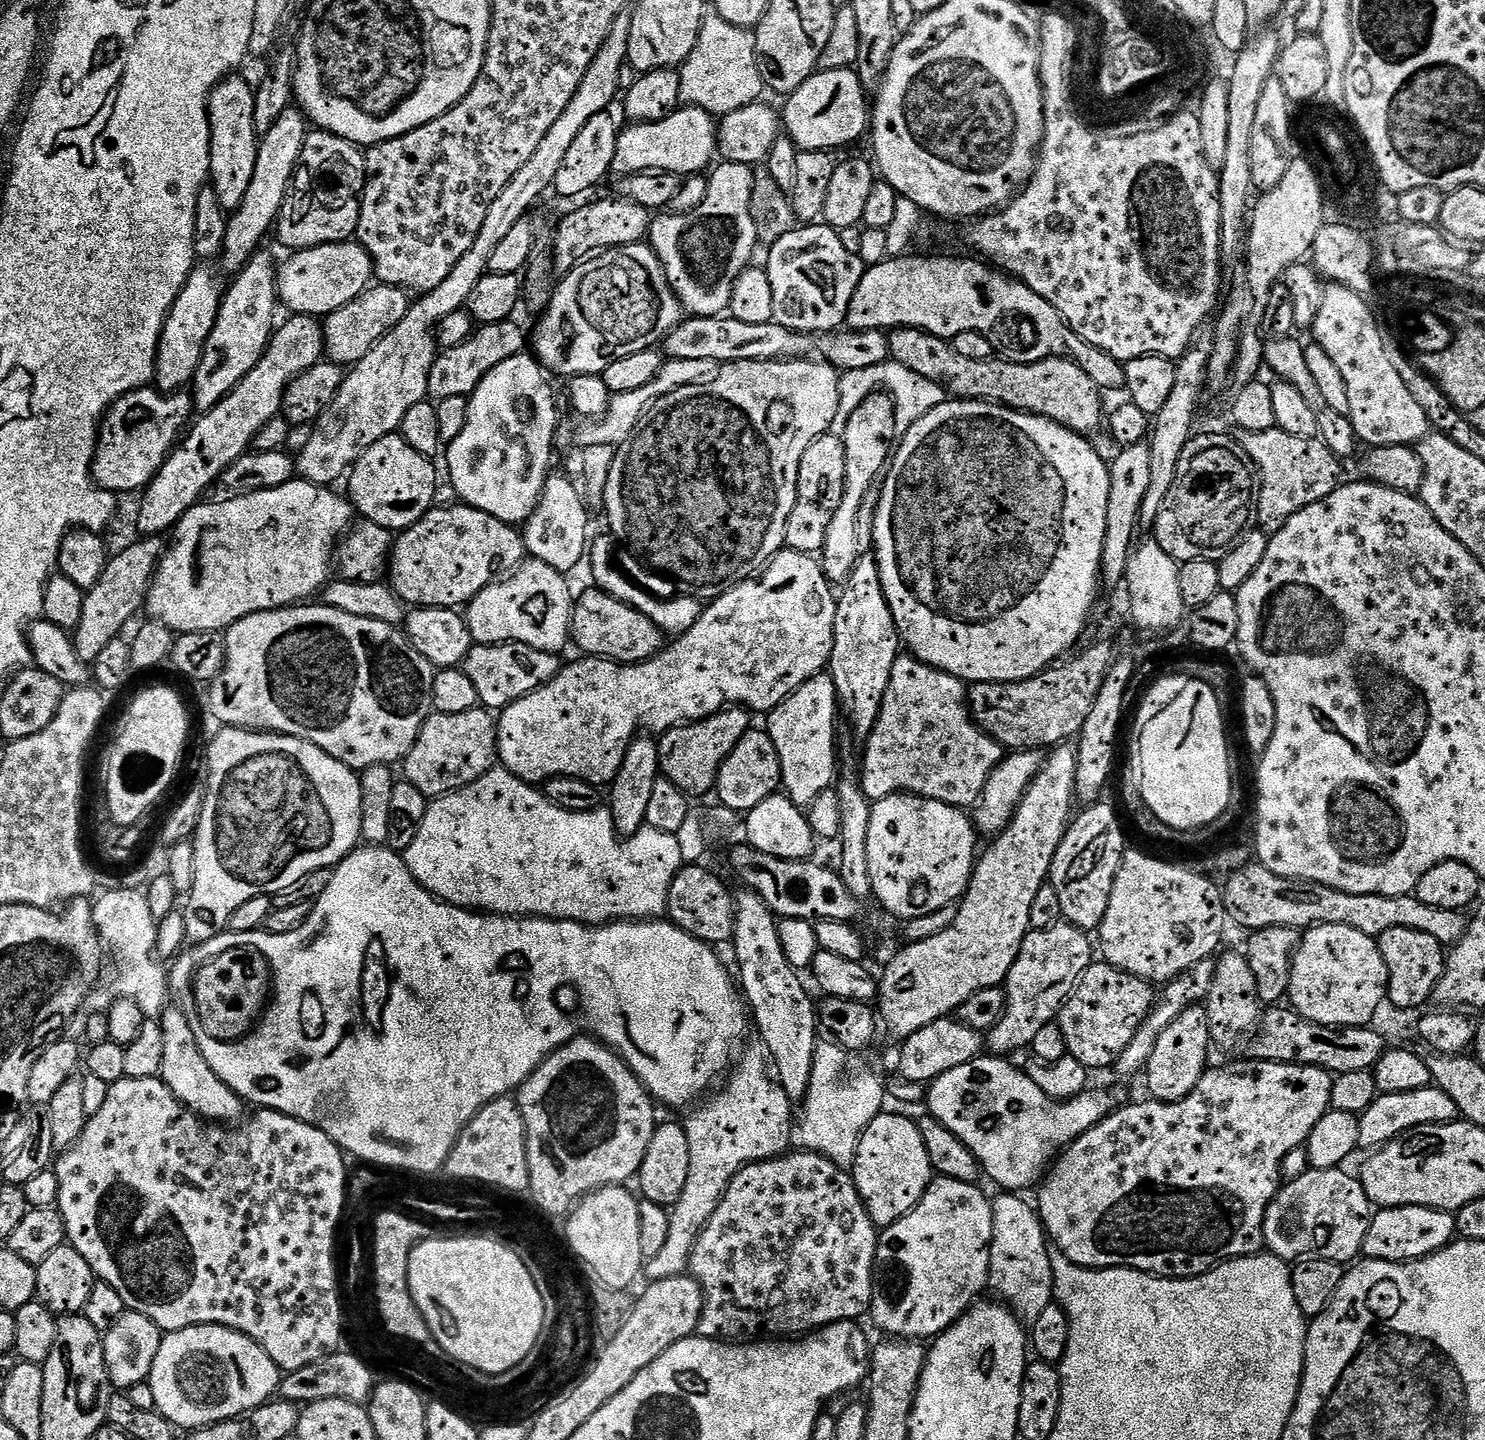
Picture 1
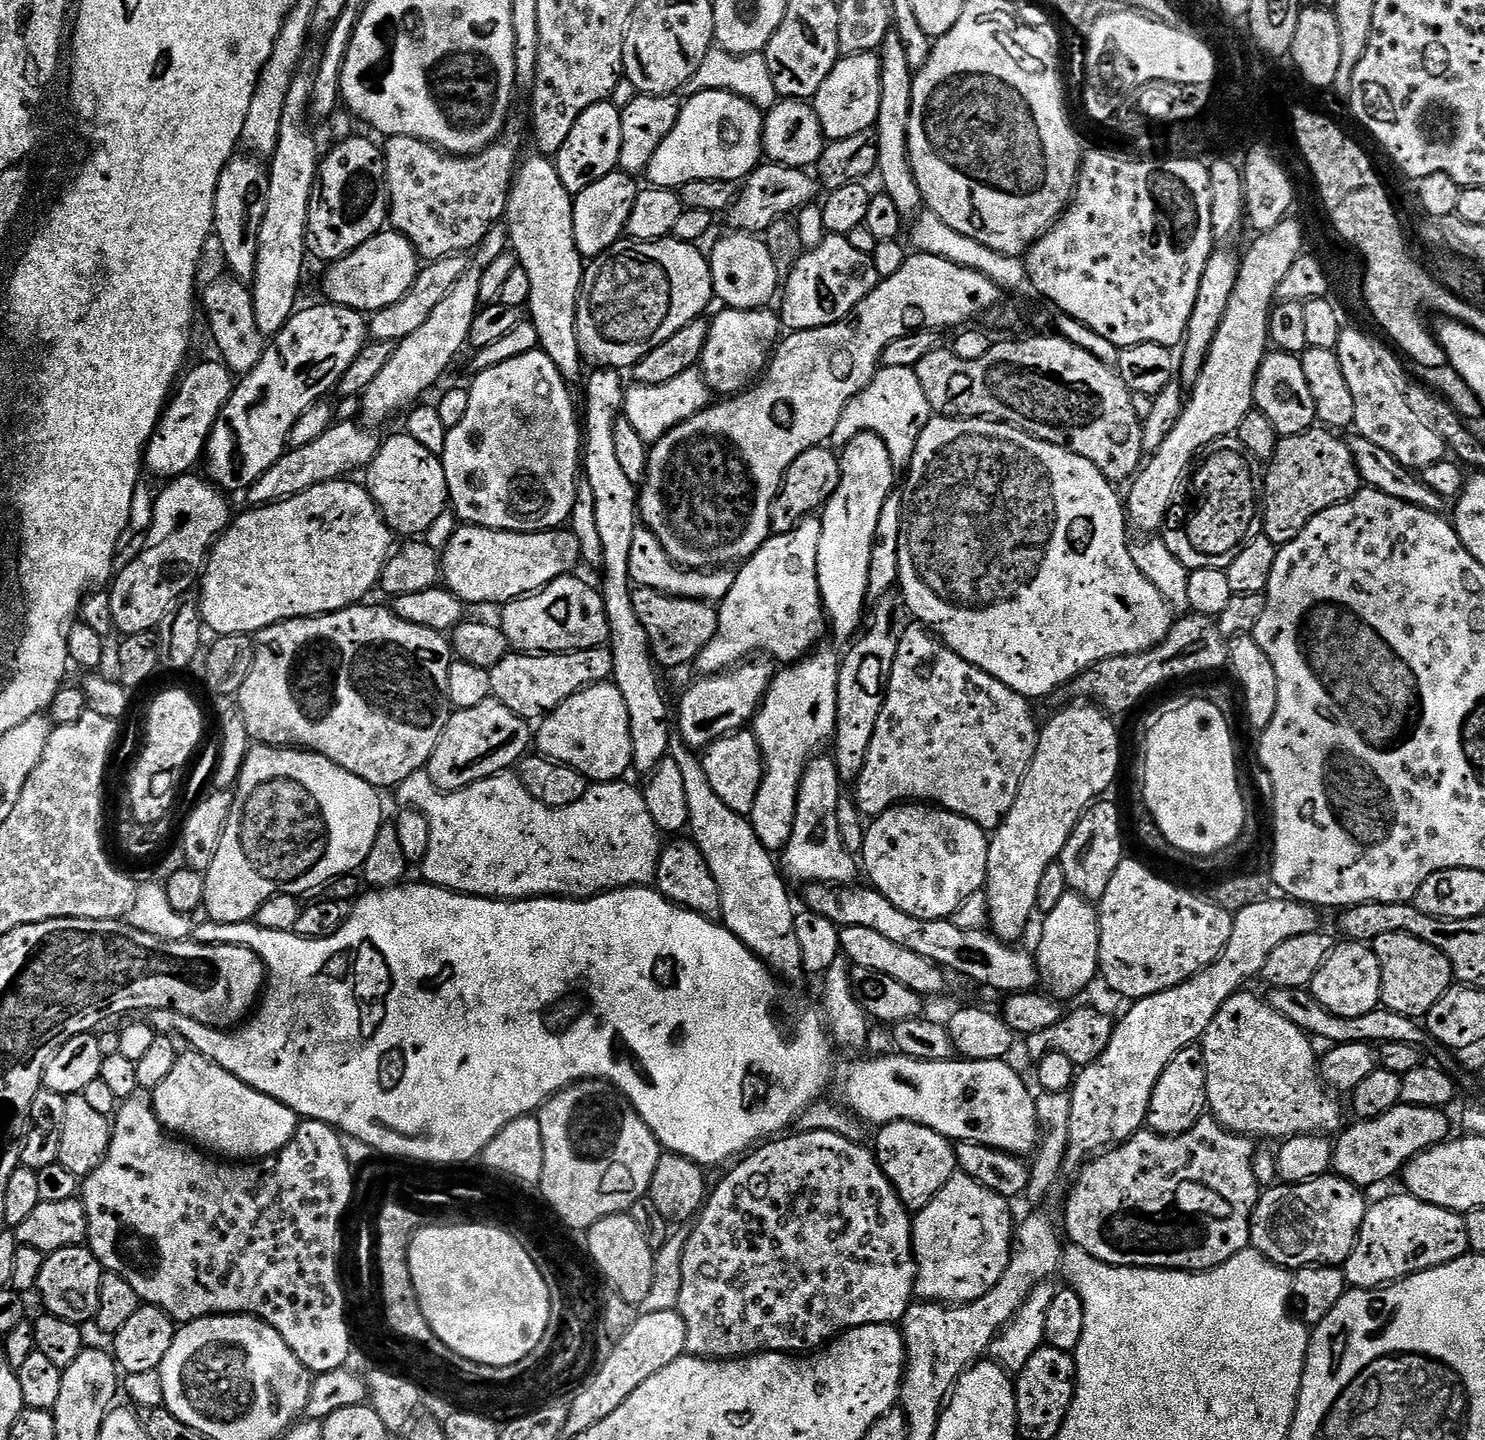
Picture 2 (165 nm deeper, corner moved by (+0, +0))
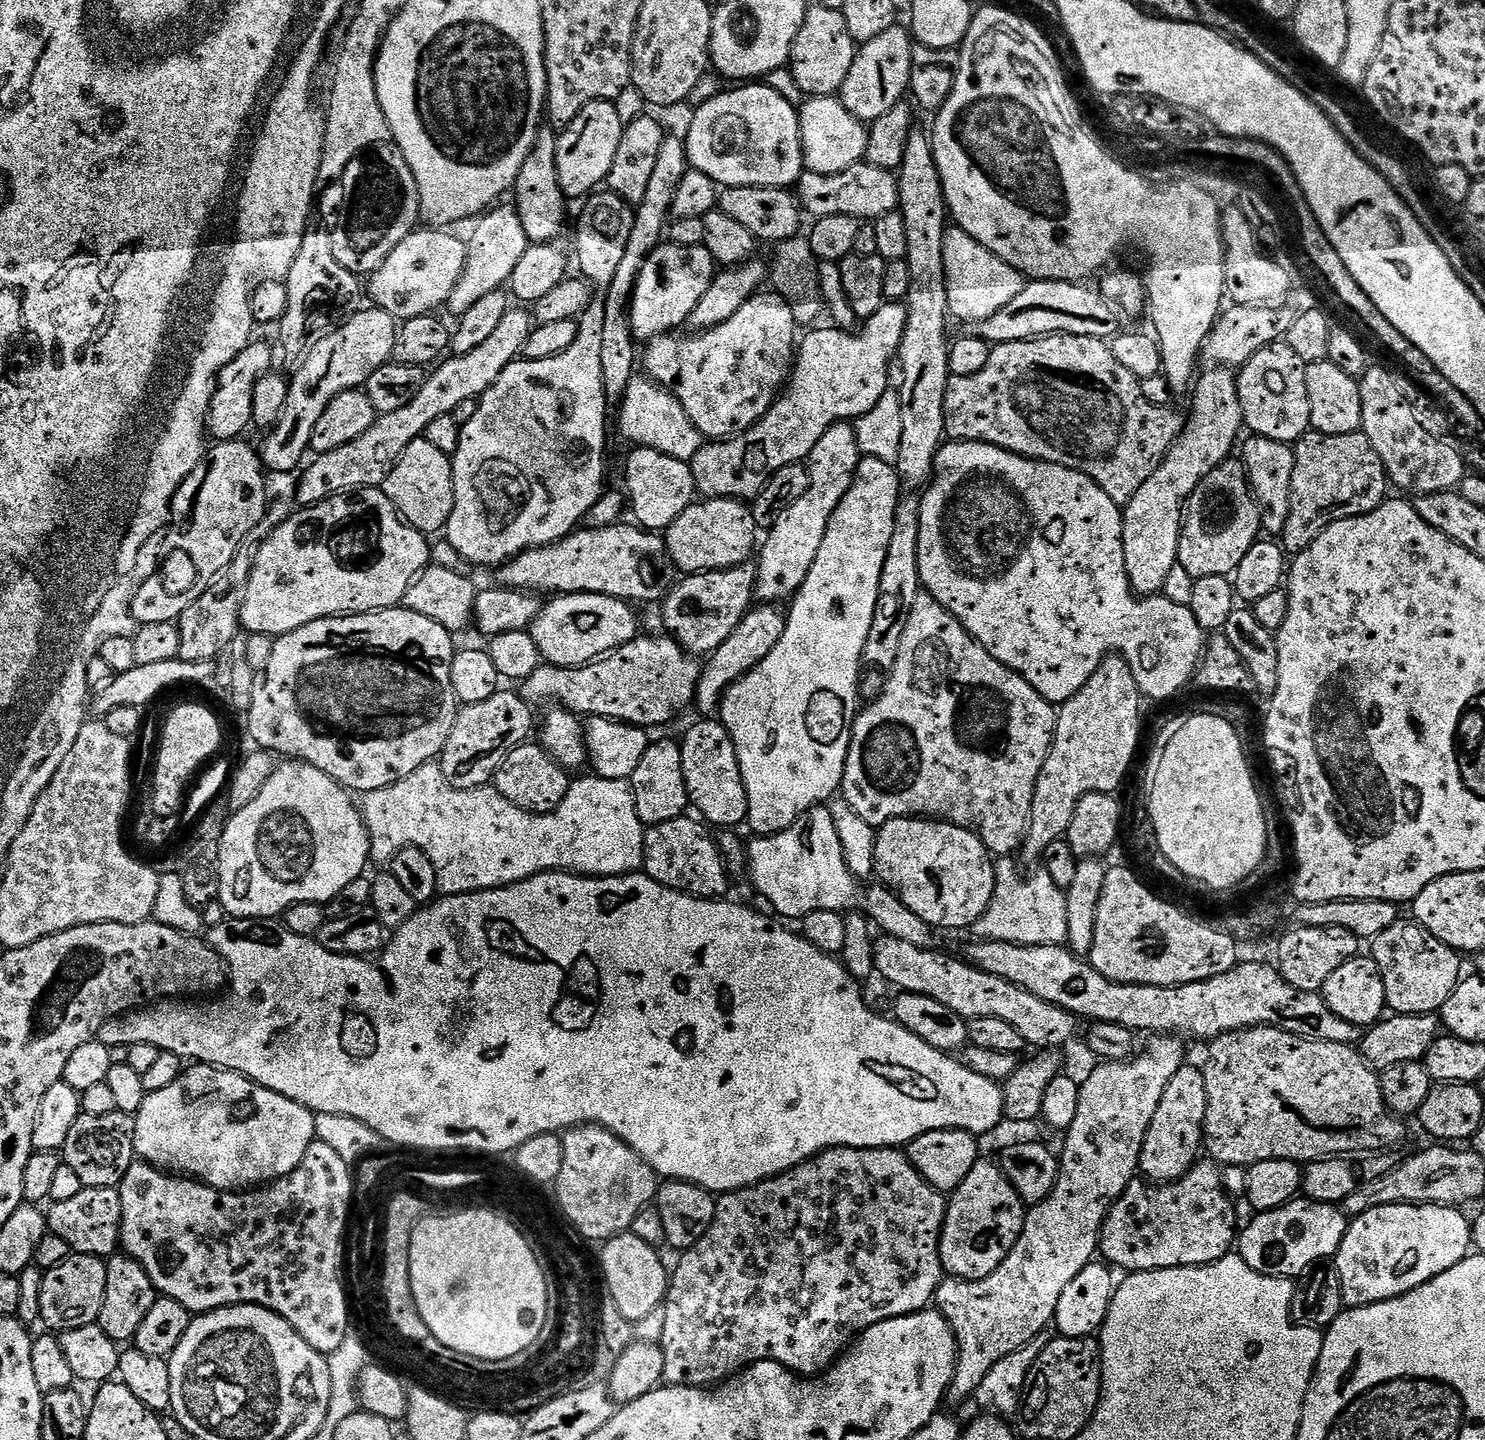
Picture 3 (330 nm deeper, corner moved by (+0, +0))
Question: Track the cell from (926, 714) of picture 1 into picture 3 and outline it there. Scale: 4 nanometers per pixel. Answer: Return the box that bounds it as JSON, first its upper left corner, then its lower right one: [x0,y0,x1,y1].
[842,591,1057,858]

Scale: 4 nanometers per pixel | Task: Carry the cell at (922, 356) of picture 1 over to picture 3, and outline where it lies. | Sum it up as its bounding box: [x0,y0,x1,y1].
[944,334,1185,506]

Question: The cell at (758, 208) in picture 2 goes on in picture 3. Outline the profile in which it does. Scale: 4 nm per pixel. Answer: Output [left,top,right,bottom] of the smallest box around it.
[798,162,900,222]

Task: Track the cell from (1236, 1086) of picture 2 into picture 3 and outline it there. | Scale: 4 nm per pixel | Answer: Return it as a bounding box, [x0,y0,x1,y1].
[1202,1028,1405,1165]

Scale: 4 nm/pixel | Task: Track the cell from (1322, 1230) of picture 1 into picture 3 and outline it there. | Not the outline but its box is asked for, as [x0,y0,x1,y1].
[1238,1198,1350,1278]

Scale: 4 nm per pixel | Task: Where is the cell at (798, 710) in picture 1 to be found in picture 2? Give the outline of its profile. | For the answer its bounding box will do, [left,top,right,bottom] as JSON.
[782,754,858,886]

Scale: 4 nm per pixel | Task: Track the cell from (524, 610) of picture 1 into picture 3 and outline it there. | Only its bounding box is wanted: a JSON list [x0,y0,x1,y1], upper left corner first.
[530,592,636,668]

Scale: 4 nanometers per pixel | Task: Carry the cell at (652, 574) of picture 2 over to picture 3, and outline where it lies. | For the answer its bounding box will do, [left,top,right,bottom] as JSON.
[662,496,758,574]

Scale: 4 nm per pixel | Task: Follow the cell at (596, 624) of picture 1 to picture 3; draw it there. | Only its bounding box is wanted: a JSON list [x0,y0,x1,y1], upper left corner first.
[662,562,756,658]

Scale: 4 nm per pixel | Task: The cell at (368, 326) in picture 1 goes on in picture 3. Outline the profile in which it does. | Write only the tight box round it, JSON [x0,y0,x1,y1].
[446,203,530,317]

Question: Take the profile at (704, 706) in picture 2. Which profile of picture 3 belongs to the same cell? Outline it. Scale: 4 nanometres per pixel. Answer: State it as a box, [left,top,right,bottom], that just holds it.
[694,602,786,714]

